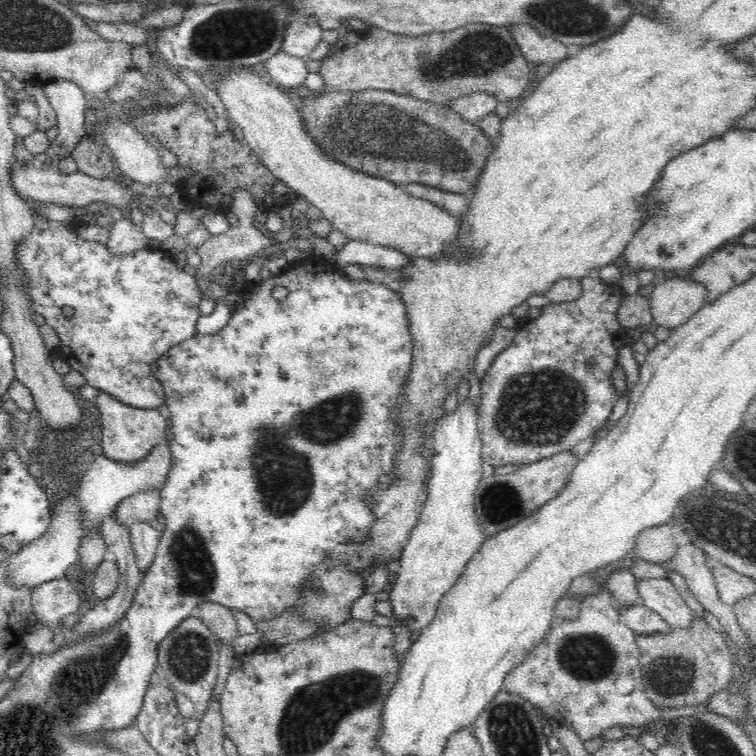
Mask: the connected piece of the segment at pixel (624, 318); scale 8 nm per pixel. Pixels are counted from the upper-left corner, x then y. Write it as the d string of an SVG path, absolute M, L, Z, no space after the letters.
M638 292L625 295L624 300L618 306L616 319L624 330L637 327L643 327L643 330L647 330L653 320L649 299L644 298Z

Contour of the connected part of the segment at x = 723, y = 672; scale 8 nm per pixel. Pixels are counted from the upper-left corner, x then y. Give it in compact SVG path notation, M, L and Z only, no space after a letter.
M694 613L691 618L689 627L678 628L671 627L671 631L667 633L660 633L656 631L650 634L636 634L637 647L641 652L640 664L644 664L648 668L650 662L654 662L656 658L678 658L678 656L684 656L688 658L690 662L694 662L694 670L696 670L696 676L700 676L700 680L692 682L692 690L686 692L684 696L662 696L658 692L654 692L650 686L648 686L648 680L646 680L647 697L655 705L664 705L669 708L680 708L685 705L694 705L698 703L707 702L707 698L716 694L722 689L726 689L734 680L734 653L732 647L725 639L723 635L718 633L704 617L698 616Z

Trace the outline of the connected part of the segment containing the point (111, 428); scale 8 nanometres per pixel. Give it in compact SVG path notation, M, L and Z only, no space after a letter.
M97 391L94 399L98 410L102 414L102 447L104 456L122 464L136 464L145 459L150 450L155 448L167 434L169 420L164 409L133 408L123 404L116 397L104 392Z

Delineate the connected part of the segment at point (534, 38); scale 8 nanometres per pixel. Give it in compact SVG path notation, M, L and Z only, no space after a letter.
M515 24L508 29L528 63L540 66L554 62L557 65L567 59L567 46L563 42L540 34L530 24Z

